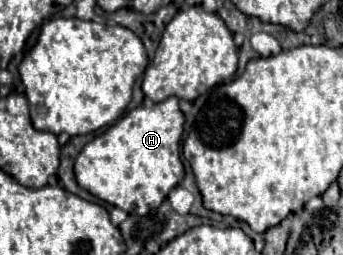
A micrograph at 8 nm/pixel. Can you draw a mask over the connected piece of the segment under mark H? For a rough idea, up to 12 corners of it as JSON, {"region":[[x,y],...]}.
{"region":[[178,97],[136,107],[80,151],[76,181],[126,213],[184,179]]}

